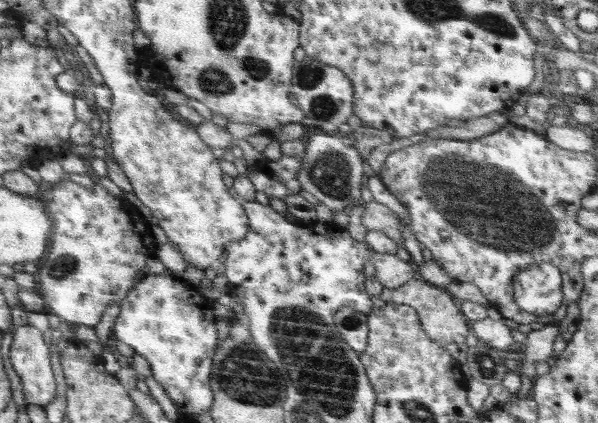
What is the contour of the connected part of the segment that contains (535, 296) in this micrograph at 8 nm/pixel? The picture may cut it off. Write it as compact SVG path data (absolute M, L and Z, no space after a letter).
M547 262L530 265L514 280L515 300L525 312L550 315L561 306L562 282L556 266Z

